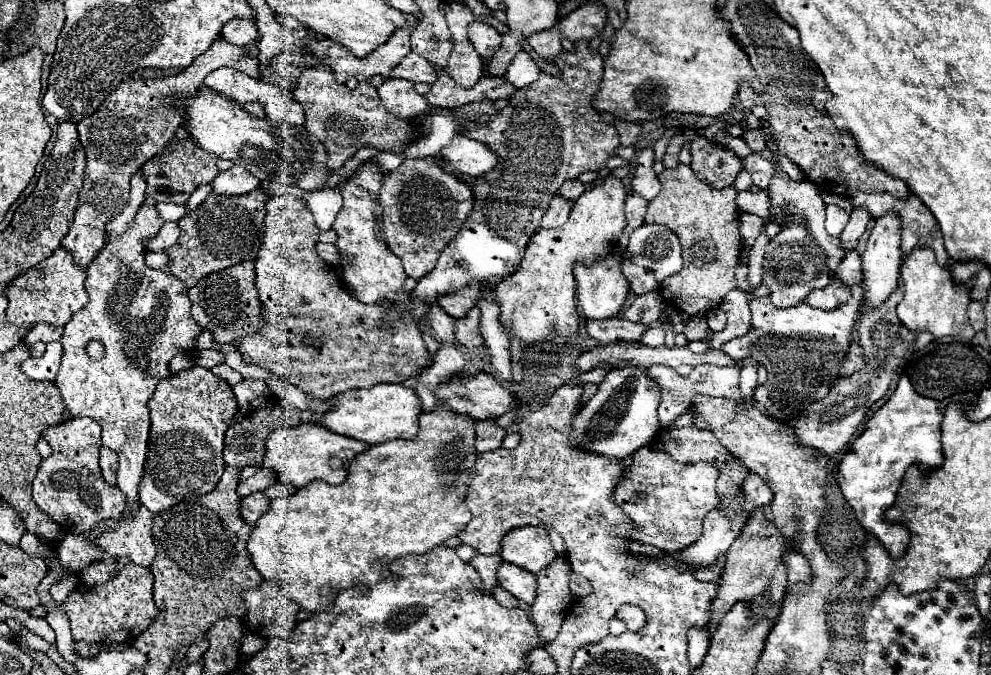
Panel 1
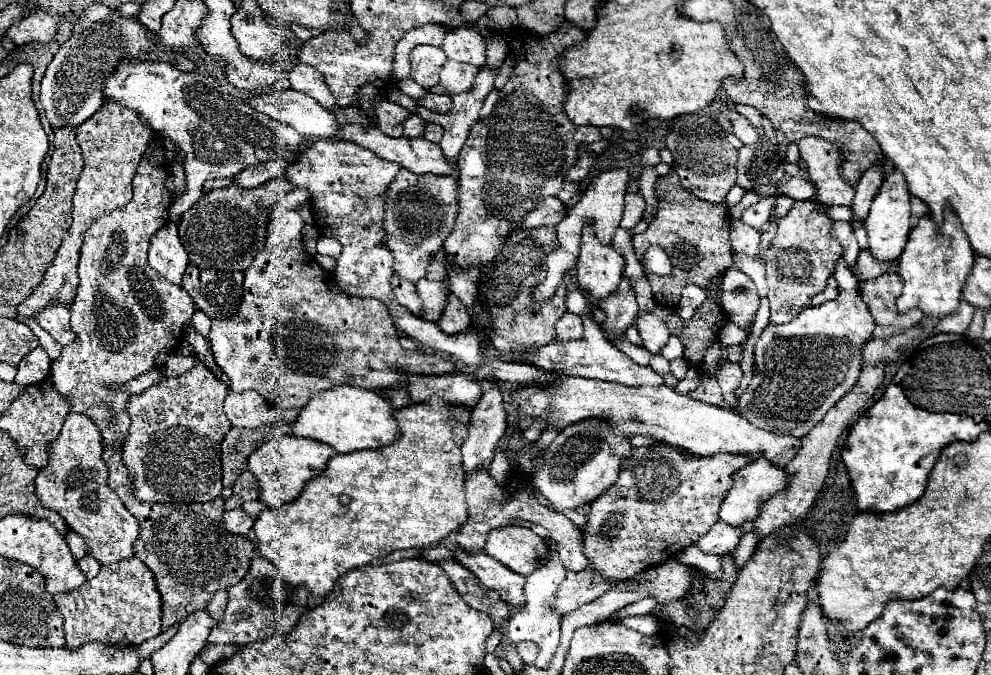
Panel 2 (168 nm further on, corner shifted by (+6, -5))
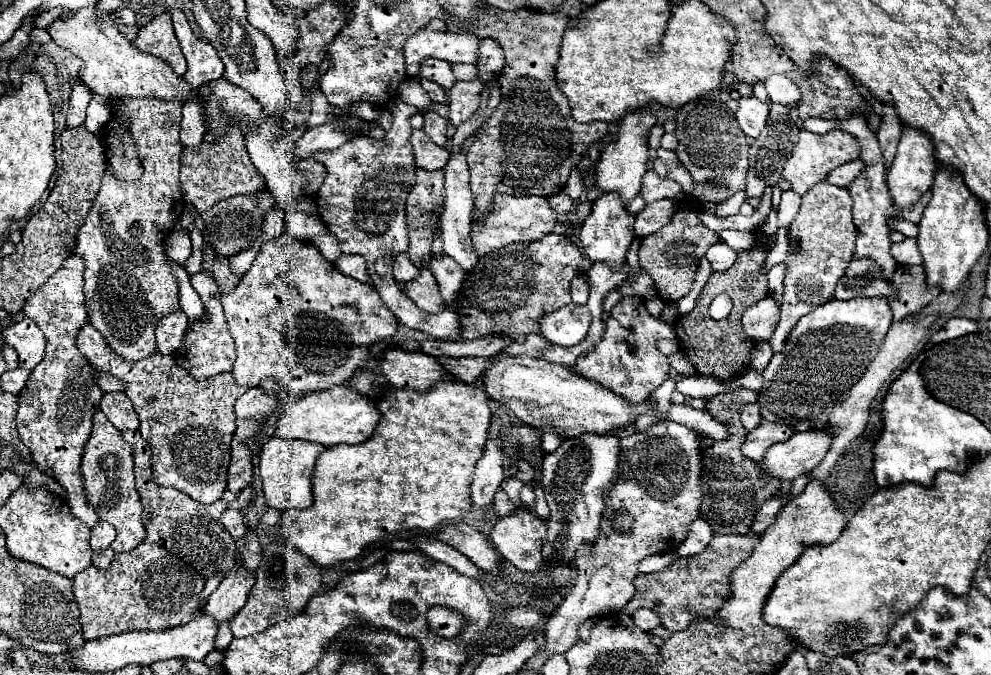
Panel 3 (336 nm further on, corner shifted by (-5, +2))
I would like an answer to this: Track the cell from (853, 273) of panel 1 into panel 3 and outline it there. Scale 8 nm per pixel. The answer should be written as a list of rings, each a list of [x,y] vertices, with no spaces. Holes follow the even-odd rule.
[[[904,238],[902,242],[894,242],[890,246],[890,254],[898,264],[922,264],[922,256],[918,256],[916,238]]]

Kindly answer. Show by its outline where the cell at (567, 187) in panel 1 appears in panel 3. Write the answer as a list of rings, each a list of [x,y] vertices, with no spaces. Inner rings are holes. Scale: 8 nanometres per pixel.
[[[496,196],[494,206],[490,216],[478,218],[472,224],[472,242],[474,248],[480,256],[484,256],[490,250],[502,248],[510,242],[532,242],[542,238],[544,234],[552,232],[554,226],[558,224],[558,212],[550,206],[546,196],[524,196],[524,198],[514,198],[514,196]]]

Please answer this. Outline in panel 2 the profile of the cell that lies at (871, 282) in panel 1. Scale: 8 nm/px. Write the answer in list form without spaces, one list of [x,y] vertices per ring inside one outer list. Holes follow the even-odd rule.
[[[891,169],[887,175],[885,175],[885,181],[879,189],[879,195],[875,195],[873,203],[871,203],[871,211],[865,219],[865,229],[867,229],[867,235],[869,235],[869,251],[873,253],[873,257],[877,261],[883,261],[883,263],[897,263],[905,243],[907,243],[907,235],[911,231],[911,225],[909,225],[909,215],[911,215],[911,193],[909,193],[909,187],[907,187],[907,181],[903,177],[903,173],[899,169]]]

